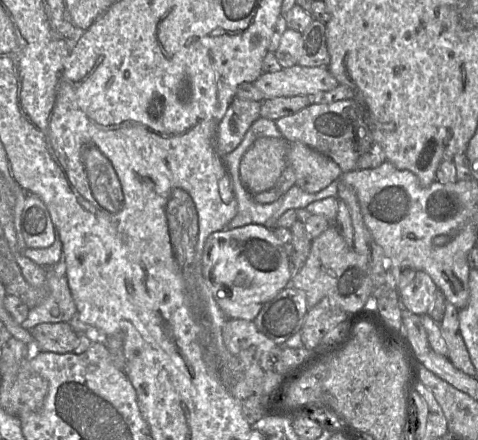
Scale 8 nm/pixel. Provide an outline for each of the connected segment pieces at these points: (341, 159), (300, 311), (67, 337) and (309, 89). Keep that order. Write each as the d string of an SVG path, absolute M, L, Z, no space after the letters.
M355 99L340 100L328 104L311 103L298 112L275 120L279 131L289 143L302 142L310 148L331 158L339 165L343 173L357 169L358 158L375 143L363 118L362 110Z
M289 285L263 305L253 322L267 338L282 345L301 330L308 309L305 292Z
M68 322L40 323L29 331L36 342L35 351L66 354L77 346L78 334Z
M295 64L275 72L263 72L253 84L266 98L313 95L339 85L328 67L305 67Z

